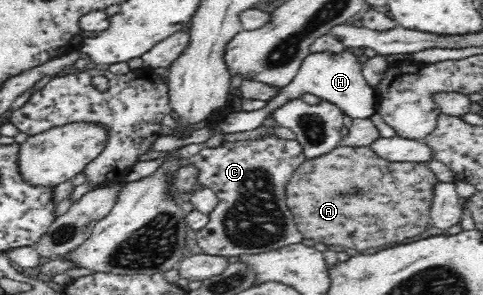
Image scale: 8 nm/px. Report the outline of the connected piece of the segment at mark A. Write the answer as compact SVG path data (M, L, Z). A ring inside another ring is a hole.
M339 145L316 159L306 159L297 168L287 184L286 203L304 238L315 243L323 242L327 247L346 246L367 250L385 244L397 245L397 242L423 234L431 223L430 208L438 182L427 163L393 162L381 158L370 146Z

